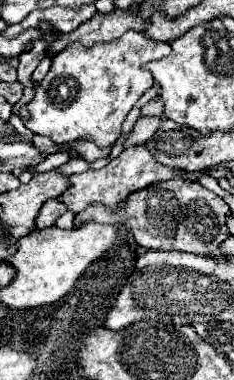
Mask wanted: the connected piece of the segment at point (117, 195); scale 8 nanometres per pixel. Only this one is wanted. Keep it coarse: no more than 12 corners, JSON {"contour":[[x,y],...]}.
{"contour":[[132,146],[102,170],[68,180],[60,202],[72,214],[114,206],[182,170]]}

